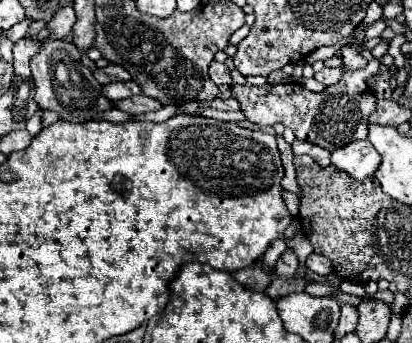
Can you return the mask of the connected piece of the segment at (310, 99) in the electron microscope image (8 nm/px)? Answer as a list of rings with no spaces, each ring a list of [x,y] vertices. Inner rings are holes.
[[[369,65],[361,71],[345,71],[341,81],[333,87],[327,87],[323,93],[307,91],[299,83],[281,83],[281,85],[233,85],[233,97],[241,103],[241,111],[251,123],[257,125],[275,125],[283,123],[289,127],[297,139],[315,143],[327,151],[349,145],[351,141],[367,137],[367,119],[375,109],[375,95],[367,87],[367,77],[373,71]]]

